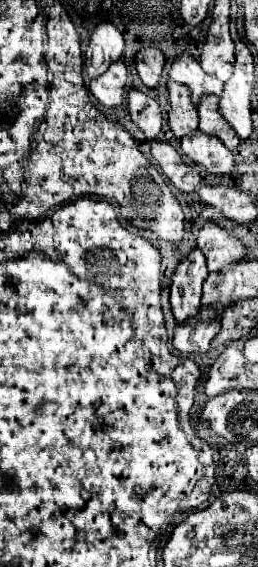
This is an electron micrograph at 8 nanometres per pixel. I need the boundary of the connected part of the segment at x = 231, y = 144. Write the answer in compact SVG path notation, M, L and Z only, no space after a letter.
M201 97L201 105L197 105L197 111L199 111L199 129L217 135L229 151L235 151L239 145L239 137L229 129L229 125L225 125L225 119L219 113L219 99Z

